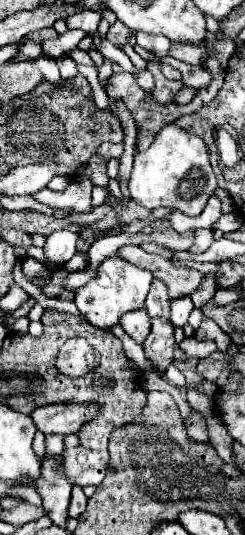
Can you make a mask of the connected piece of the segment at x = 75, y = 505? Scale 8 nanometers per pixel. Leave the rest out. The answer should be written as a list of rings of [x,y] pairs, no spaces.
[[[74,486],[74,490],[72,490],[72,500],[70,500],[70,508],[68,508],[68,516],[70,516],[70,518],[76,518],[76,516],[86,508],[86,502],[88,502],[88,498],[84,496],[82,488]]]

